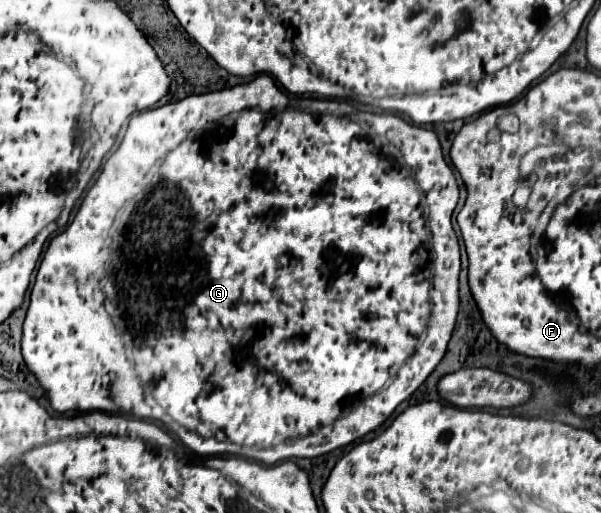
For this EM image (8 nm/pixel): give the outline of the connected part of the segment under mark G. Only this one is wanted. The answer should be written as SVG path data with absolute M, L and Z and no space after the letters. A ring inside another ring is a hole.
M259 74L249 84L239 84L235 88L225 88L225 90L219 90L219 92L207 92L207 94L187 96L185 100L171 102L171 104L165 104L165 106L159 106L159 108L153 108L153 110L145 110L145 112L139 112L139 114L133 114L131 116L121 146L105 162L105 166L103 166L103 170L101 170L95 186L83 198L77 216L73 218L73 222L59 236L55 236L51 240L51 244L47 248L47 254L43 256L43 260L39 264L39 270L37 270L37 276L35 276L35 284L33 284L33 290L31 290L31 304L29 304L29 310L27 310L25 324L23 324L23 342L21 342L23 358L27 362L27 368L37 376L37 380L41 382L41 386L47 390L49 400L51 400L51 406L57 412L71 412L71 410L73 412L89 412L91 410L91 412L111 412L111 414L115 414L119 410L119 406L123 406L119 412L166 425L170 433L179 436L185 446L189 446L193 452L197 452L201 456L207 456L207 454L233 454L233 456L261 460L265 464L277 464L277 462L289 460L289 458L315 458L315 456L327 454L327 452L331 452L335 448L347 446L347 444L351 444L357 438L363 438L365 434L369 434L371 430L375 430L377 426L381 426L391 416L391 412L425 382L425 378L435 370L435 366L445 356L447 342L449 342L451 332L455 328L455 318L457 318L457 310L459 310L460 306L457 290L459 290L461 256L459 240L457 240L457 234L455 234L453 224L451 224L451 214L453 214L453 210L457 206L457 200L459 200L459 186L457 186L457 180L453 176L453 170L447 166L447 162L445 162L445 158L441 154L441 144L439 144L435 132L425 130L425 128L419 128L419 126L411 126L403 118L399 118L395 114L387 114L387 112L383 112L383 114L371 114L371 112L367 112L367 116L363 115L363 113L358 114L358 111L355 108L353 109L349 103L344 105L345 113L343 113L342 100L330 100L331 104L337 104L338 106L334 110L329 109L315 112L317 108L311 110L307 106L307 102L305 102L305 106L299 106L299 104L293 106L291 104L291 108L267 108L267 96L285 96L285 94L277 88L270 76L267 76L267 74ZM423 194L425 194L427 206L429 206L429 228L431 228L431 232L427 232L427 208L423 208ZM127 216L129 216L129 220L133 216L151 218L151 226L147 228L143 224L143 232L139 236L137 234L137 228L131 228L131 222L127 220ZM109 248L111 248L111 264L109 264L109 268L106 270L105 262L109 258ZM113 322L115 324L131 322L131 326L123 326L123 334L117 334Z

